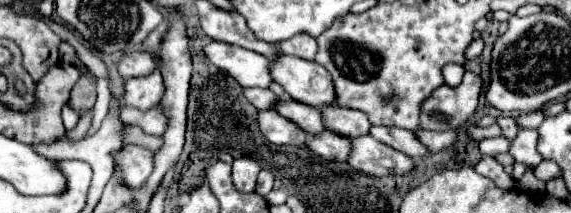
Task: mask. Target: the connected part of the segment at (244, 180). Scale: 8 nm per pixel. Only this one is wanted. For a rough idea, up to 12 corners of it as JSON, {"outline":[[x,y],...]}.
{"outline":[[251,158],[233,162],[233,184],[239,192],[255,192],[261,166]]}

